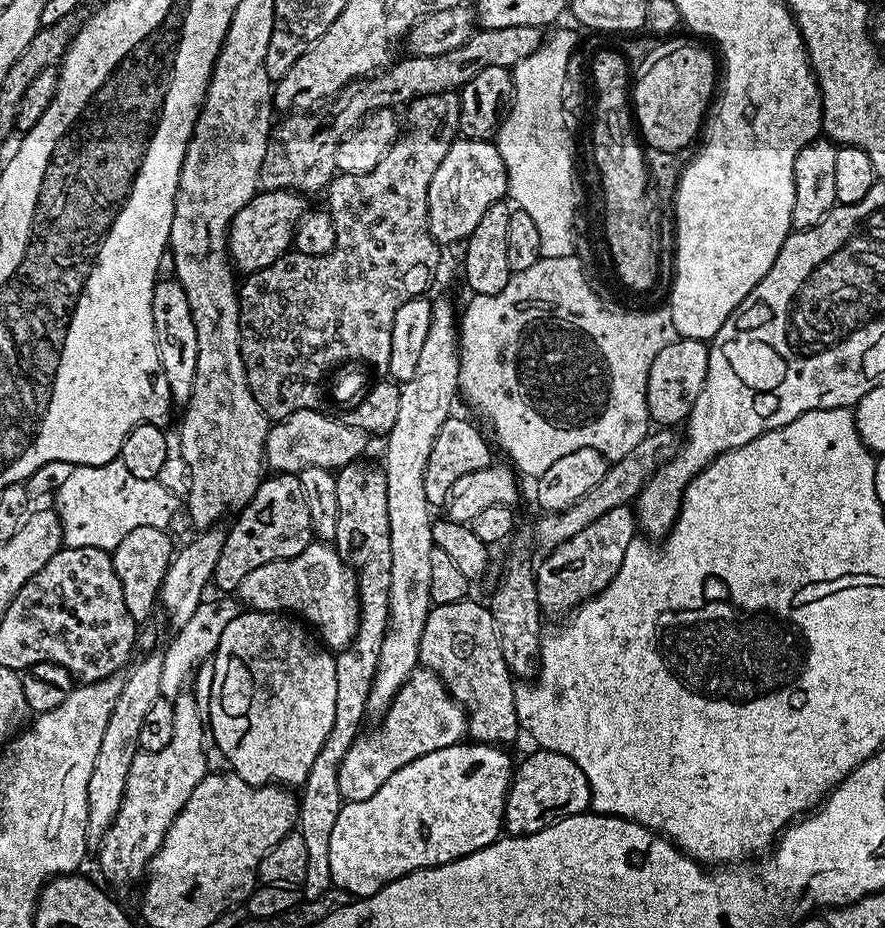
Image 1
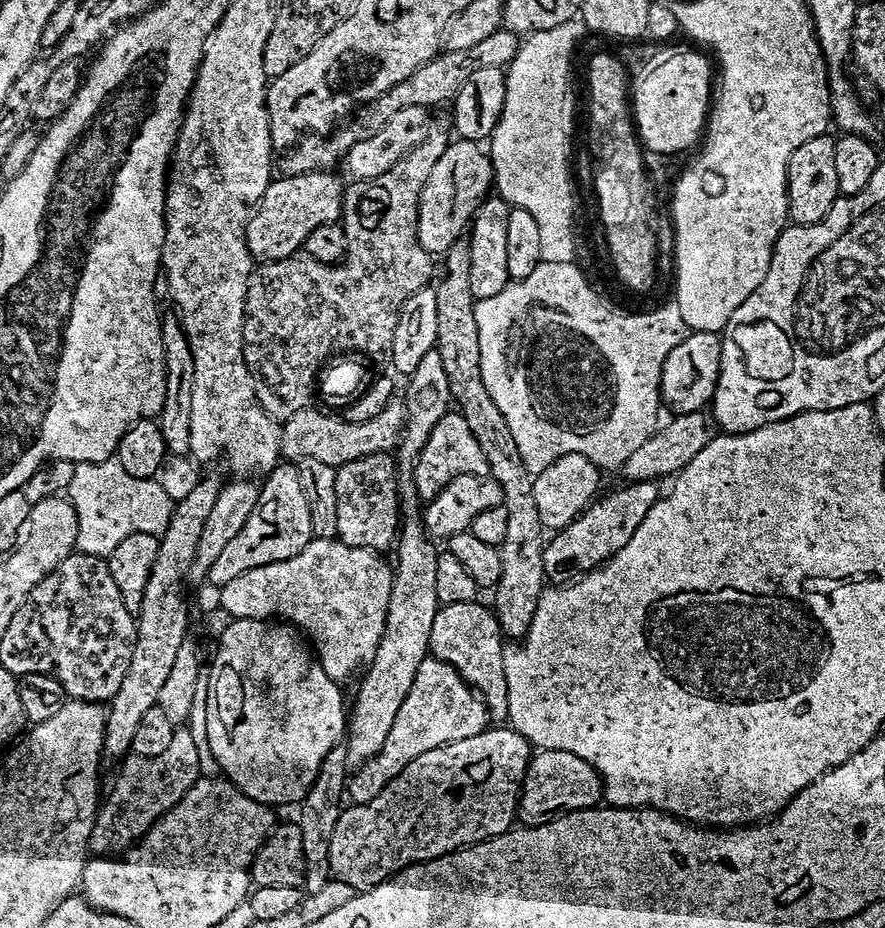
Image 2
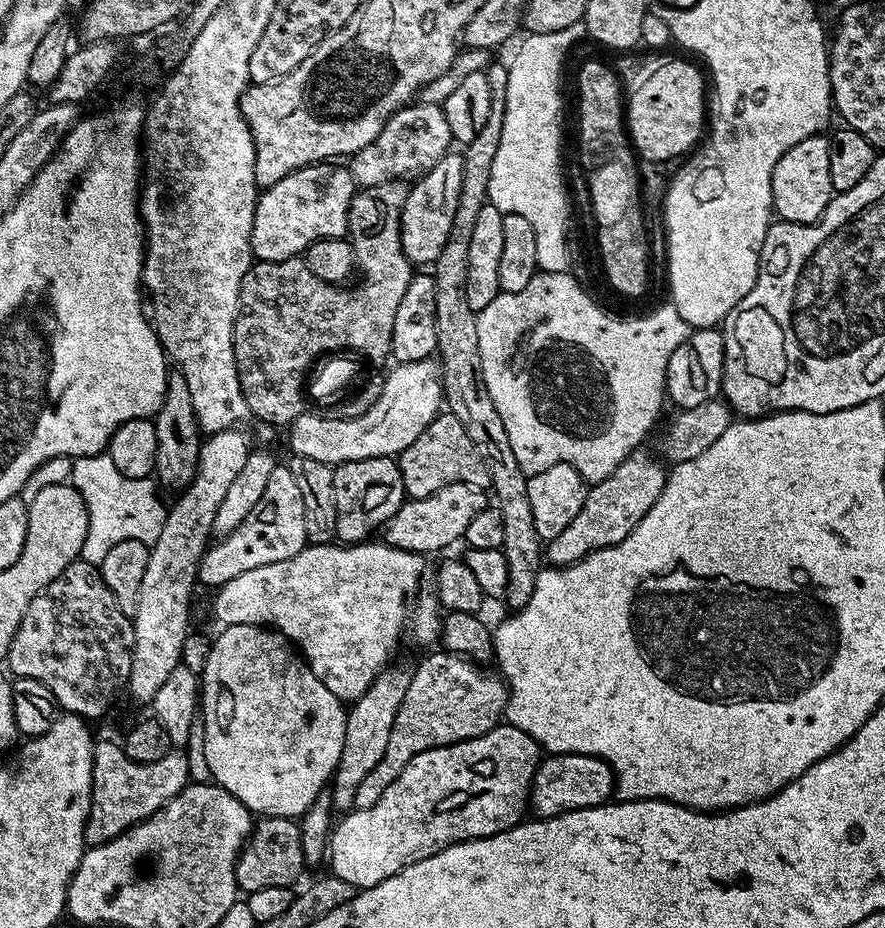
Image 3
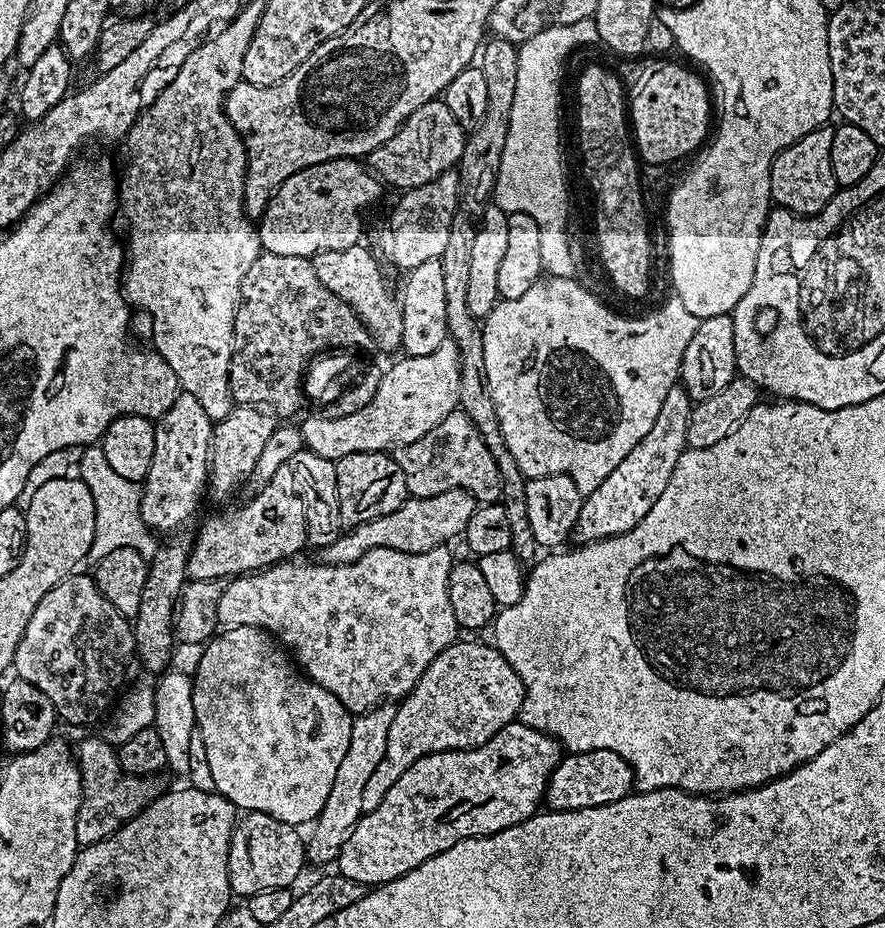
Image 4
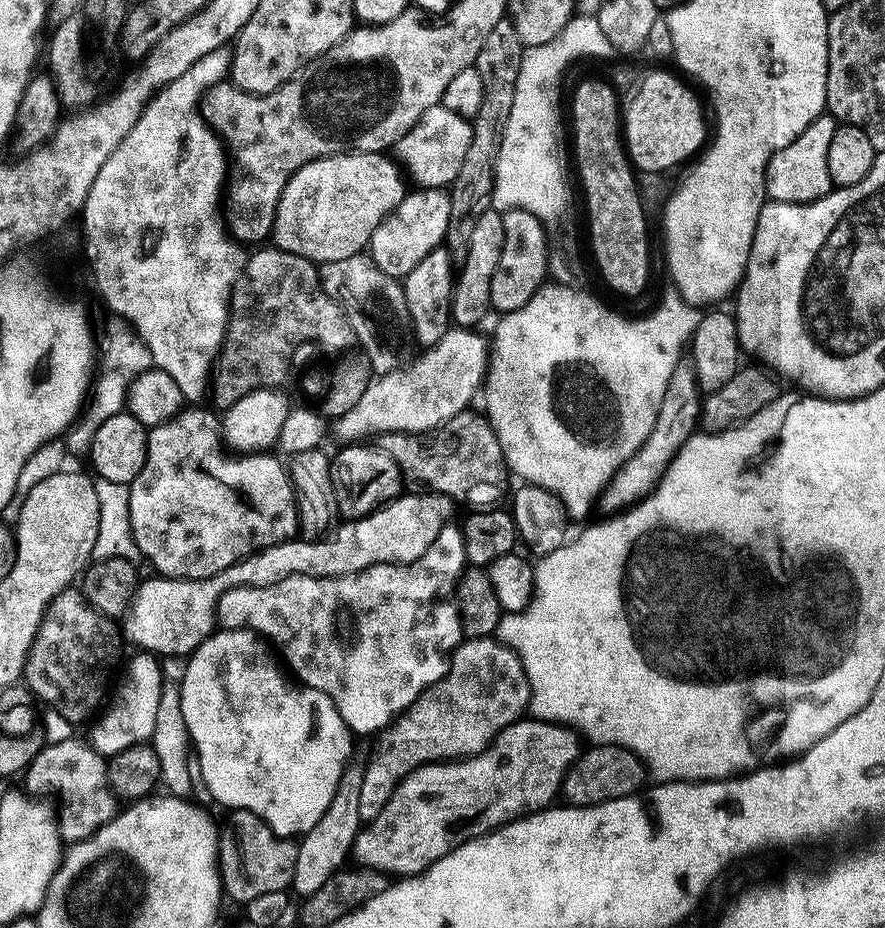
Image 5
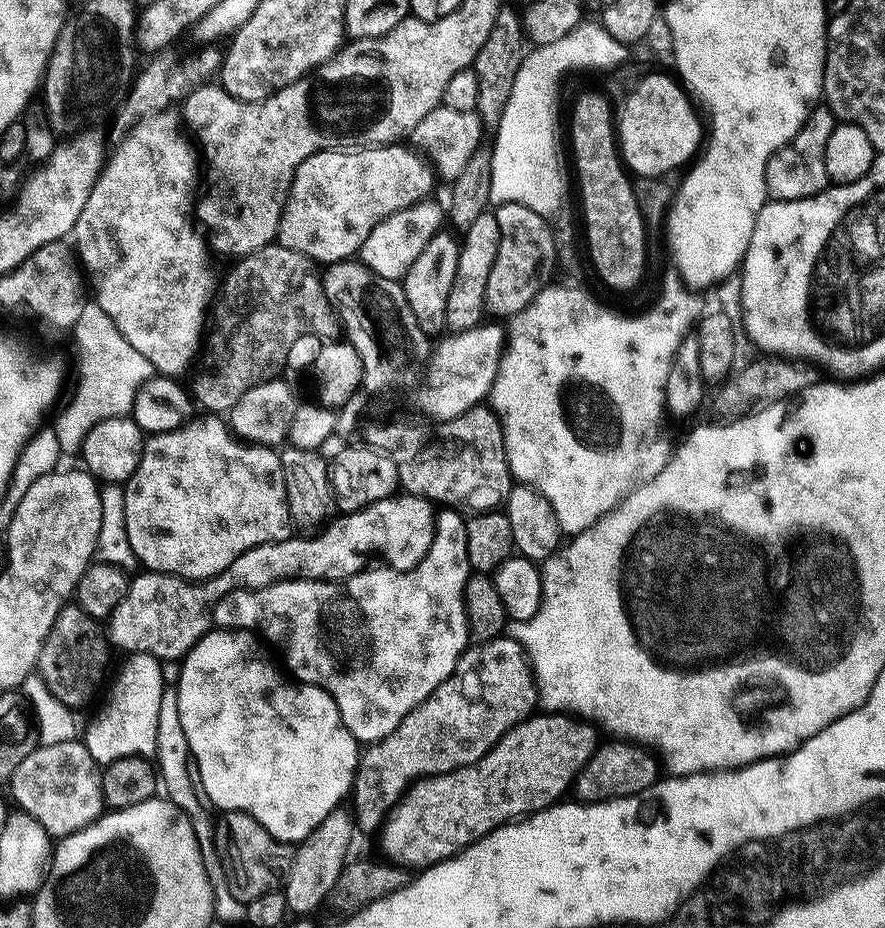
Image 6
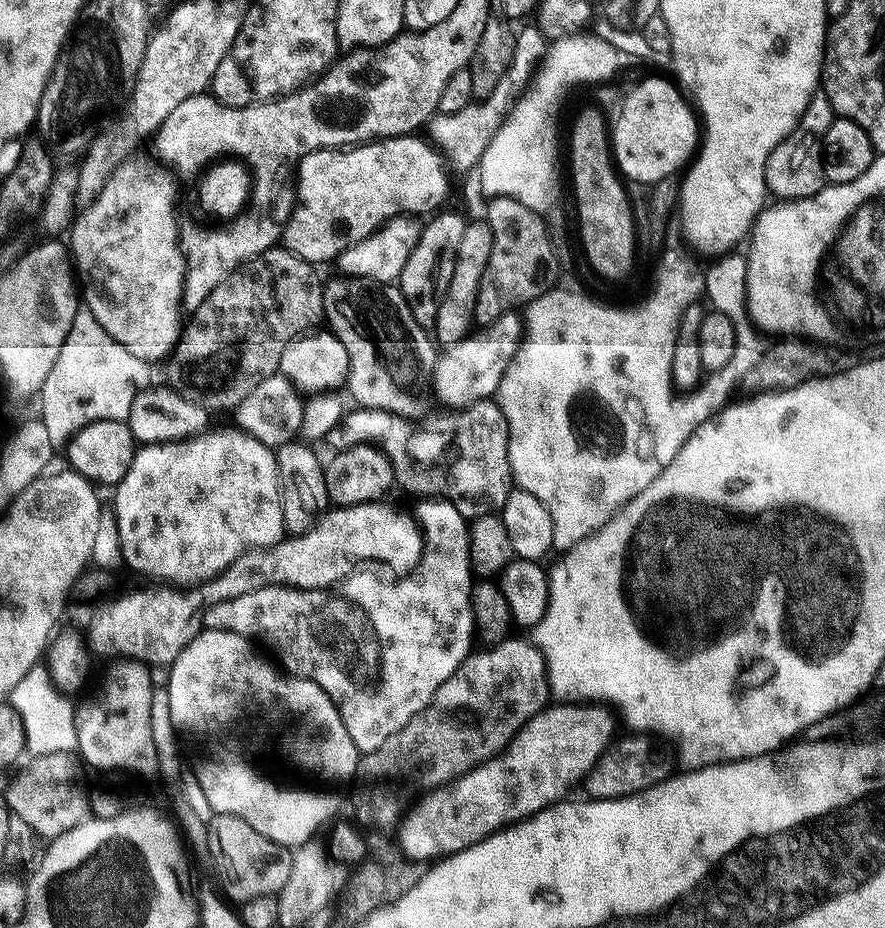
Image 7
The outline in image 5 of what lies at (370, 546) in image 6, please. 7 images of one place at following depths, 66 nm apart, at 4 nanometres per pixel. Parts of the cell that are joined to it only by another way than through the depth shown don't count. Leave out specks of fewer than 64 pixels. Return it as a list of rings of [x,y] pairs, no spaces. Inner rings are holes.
[[[412,490],[407,494],[401,494],[389,504],[377,508],[369,516],[363,516],[357,520],[344,520],[337,523],[336,527],[324,537],[323,540],[306,540],[293,538],[284,540],[281,544],[275,544],[270,548],[264,548],[253,556],[247,556],[239,560],[234,566],[226,566],[218,574],[201,580],[177,580],[175,578],[155,578],[156,580],[139,581],[136,589],[136,597],[132,600],[132,606],[127,616],[122,620],[122,632],[137,645],[137,649],[155,654],[157,657],[181,656],[187,657],[205,638],[217,631],[216,607],[226,594],[226,590],[235,588],[261,588],[270,586],[274,582],[282,582],[282,578],[291,576],[345,576],[361,572],[366,568],[372,568],[375,564],[412,564],[442,534],[442,530],[453,523],[452,508],[454,502],[448,496],[427,490]]]

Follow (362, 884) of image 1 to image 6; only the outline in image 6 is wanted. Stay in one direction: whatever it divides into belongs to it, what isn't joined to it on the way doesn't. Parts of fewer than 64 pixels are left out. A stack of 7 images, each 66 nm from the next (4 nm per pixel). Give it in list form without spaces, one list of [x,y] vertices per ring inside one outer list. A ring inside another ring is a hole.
[[[533,714],[498,741],[478,762],[453,772],[438,772],[416,781],[389,812],[379,829],[383,859],[405,870],[423,870],[449,860],[469,844],[480,840],[503,824],[551,808],[564,791],[573,787],[576,775],[598,747],[598,732],[579,718],[567,714]]]

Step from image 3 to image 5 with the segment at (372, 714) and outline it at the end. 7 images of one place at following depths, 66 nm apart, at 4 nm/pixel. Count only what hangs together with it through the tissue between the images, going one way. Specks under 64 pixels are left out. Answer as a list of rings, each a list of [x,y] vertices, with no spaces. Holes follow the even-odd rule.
[[[349,763],[338,782],[338,790],[334,790],[334,798],[330,798],[330,806],[326,806],[326,814],[314,822],[314,826],[305,832],[298,844],[298,866],[294,866],[294,878],[291,891],[297,892],[300,898],[314,894],[322,885],[345,867],[344,859],[349,859],[352,843],[360,833],[362,821],[358,814],[358,798],[362,791],[364,764]]]

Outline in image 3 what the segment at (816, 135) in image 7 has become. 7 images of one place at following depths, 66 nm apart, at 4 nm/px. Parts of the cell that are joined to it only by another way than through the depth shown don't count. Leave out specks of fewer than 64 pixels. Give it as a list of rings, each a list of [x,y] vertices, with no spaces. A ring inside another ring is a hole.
[[[821,134],[802,138],[798,146],[790,146],[776,160],[772,175],[772,207],[775,215],[786,224],[814,224],[822,218],[833,198],[830,182],[830,142]]]

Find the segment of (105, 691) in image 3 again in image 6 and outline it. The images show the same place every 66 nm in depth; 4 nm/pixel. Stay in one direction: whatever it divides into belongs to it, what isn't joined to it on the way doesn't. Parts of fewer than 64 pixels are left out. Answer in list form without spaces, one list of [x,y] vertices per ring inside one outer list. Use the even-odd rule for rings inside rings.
[[[65,606],[56,615],[52,628],[42,642],[35,671],[49,694],[58,702],[65,704],[69,710],[84,708],[95,698],[104,675],[105,680],[109,675],[108,648],[110,641],[101,621],[86,614],[78,606]]]

